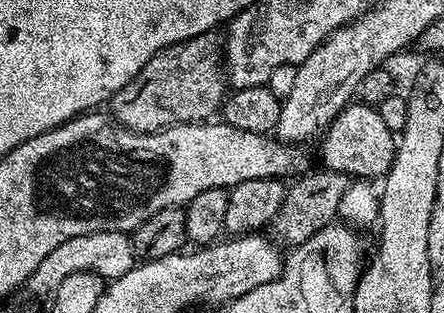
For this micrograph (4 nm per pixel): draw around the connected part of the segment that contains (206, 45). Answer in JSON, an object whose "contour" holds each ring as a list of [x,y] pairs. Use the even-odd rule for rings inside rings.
{"contour":[[[208,33],[189,37],[177,45],[169,45],[161,49],[147,62],[116,95],[111,96],[109,108],[113,114],[114,122],[120,127],[128,127],[131,131],[159,131],[162,127],[172,127],[178,123],[201,123],[212,118],[211,115],[220,110],[221,104],[225,98],[225,75],[221,70],[221,39],[218,34]]]}

